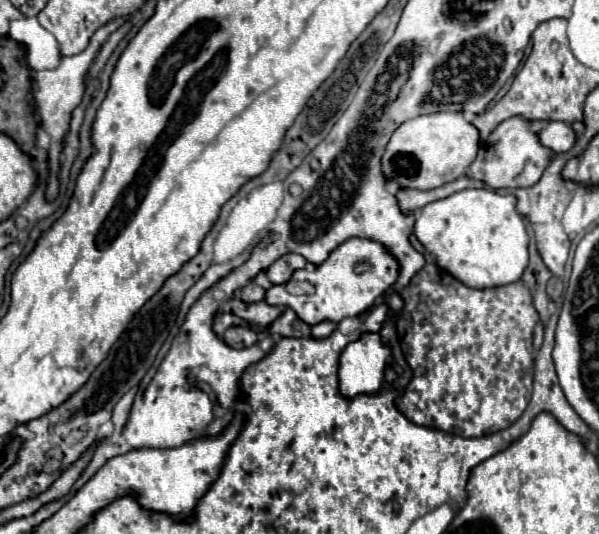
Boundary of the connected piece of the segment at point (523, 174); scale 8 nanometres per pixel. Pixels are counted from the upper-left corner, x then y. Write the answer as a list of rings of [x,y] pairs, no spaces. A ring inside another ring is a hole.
[[[510,117],[502,121],[490,137],[480,145],[476,161],[470,165],[472,177],[484,181],[492,189],[498,187],[530,187],[540,181],[546,165],[550,165],[552,149],[544,147],[538,133],[530,129],[530,121],[524,117]]]

